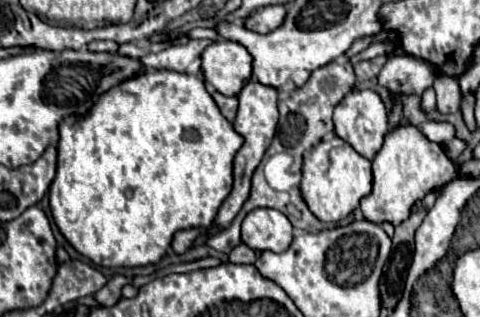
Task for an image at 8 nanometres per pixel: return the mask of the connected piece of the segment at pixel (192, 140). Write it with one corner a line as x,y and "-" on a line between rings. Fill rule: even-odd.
168,69
160,71
144,71
142,75
120,83
118,87
104,93
98,103
80,119
68,121
68,117
60,123
60,143
58,143
58,171
50,185
50,211
52,219
58,225
60,233
66,237
66,241
86,259
90,259
94,265
100,267
146,267
158,263
166,249
172,243
172,237
176,231
182,229
208,229
218,213
218,207
228,197
232,189
232,161
238,149
242,147
244,139
234,131
234,127
224,119
224,115
218,111
218,105
210,97
210,93
204,89
204,81
200,81
194,75
176,73

